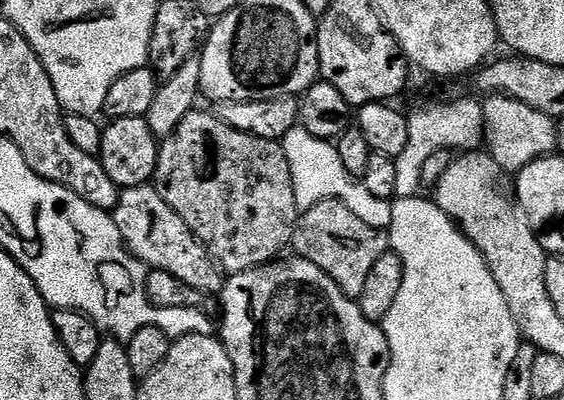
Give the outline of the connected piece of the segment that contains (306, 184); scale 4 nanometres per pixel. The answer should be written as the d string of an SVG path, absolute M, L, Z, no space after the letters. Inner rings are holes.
M297 124L292 130L286 132L282 139L286 152L286 160L290 164L290 176L294 180L294 200L297 211L308 210L322 200L336 198L344 202L362 220L362 224L370 224L375 230L387 231L392 219L392 202L386 198L374 196L367 190L363 181L353 178L346 167L342 165L342 156L338 156L335 145L327 138L319 138Z

